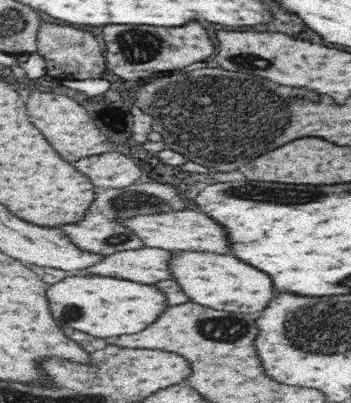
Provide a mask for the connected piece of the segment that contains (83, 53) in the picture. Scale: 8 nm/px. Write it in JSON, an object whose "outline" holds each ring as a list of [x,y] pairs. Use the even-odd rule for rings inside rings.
{"outline":[[[45,24],[38,36],[38,50],[47,59],[47,72],[51,76],[57,76],[60,80],[79,80],[83,78],[99,77],[105,70],[106,63],[104,55],[97,46],[97,40],[83,30],[73,30],[67,26],[55,26],[55,24]],[[77,38],[77,42],[75,42]],[[77,44],[77,46],[73,46]]]}

